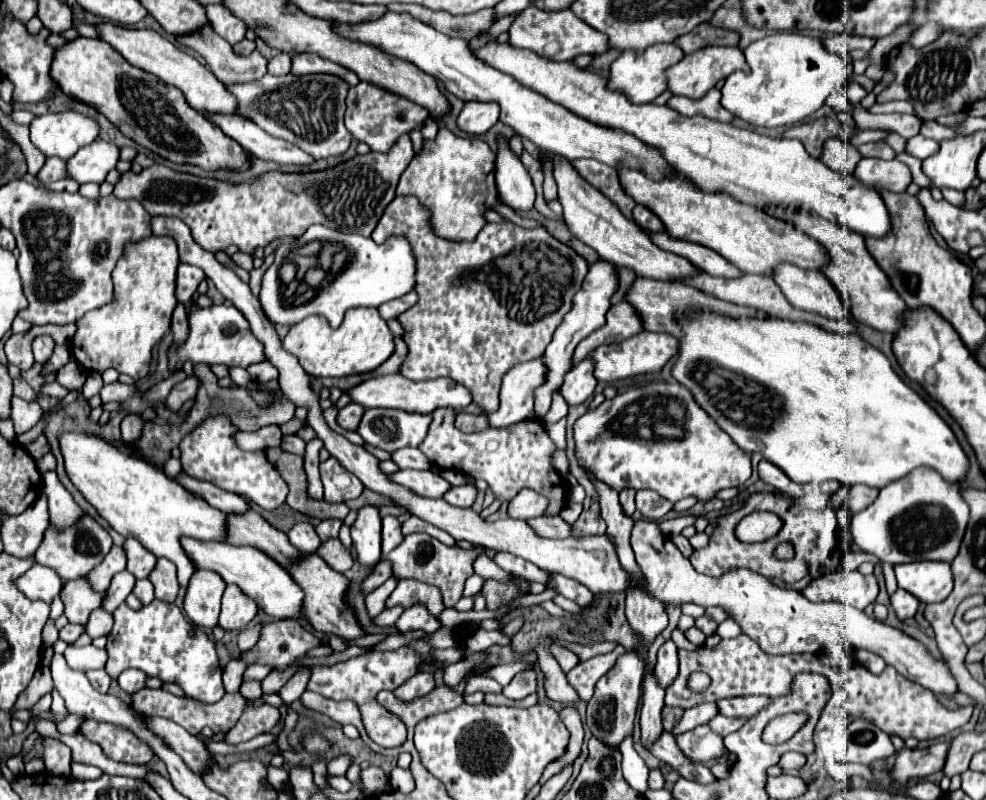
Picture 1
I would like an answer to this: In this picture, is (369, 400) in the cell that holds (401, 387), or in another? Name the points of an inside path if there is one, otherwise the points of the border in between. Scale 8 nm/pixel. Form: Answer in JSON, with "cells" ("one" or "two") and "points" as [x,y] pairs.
{"cells":"one","points":[[386,398]]}

